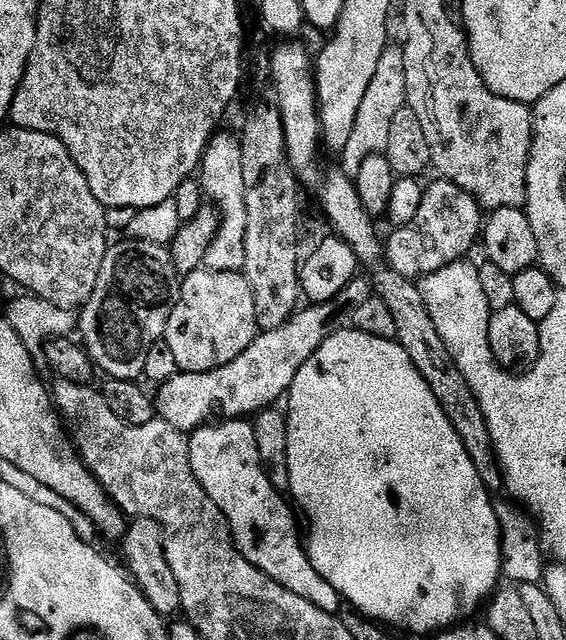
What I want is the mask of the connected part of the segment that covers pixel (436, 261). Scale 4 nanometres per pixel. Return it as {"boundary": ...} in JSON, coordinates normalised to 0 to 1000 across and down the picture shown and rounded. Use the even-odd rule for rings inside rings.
{"boundary":[[[772,278],[772,286],[756,286],[749,294],[746,320],[724,352],[698,356],[682,373],[682,411],[710,433],[740,439],[753,430],[774,427],[788,414],[814,409],[834,384],[843,384],[859,347],[848,316],[823,295],[802,289],[788,278]]]}

